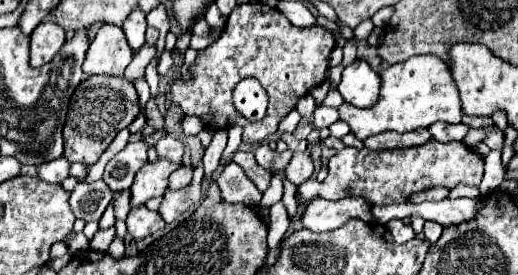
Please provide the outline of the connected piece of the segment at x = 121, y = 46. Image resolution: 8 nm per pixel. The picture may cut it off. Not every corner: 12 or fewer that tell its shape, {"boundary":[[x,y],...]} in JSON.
{"boundary":[[102,25],[92,39],[86,75],[124,75],[132,49],[122,27]]}

